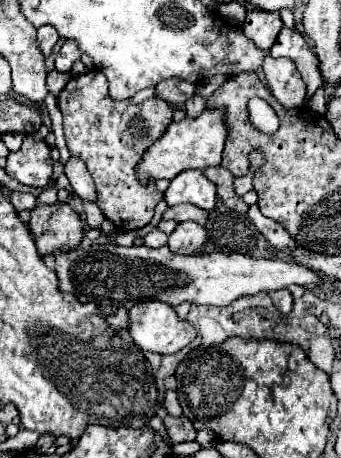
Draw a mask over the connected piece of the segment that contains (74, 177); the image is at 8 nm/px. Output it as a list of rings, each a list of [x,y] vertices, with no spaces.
[[[70,157],[70,161],[64,167],[64,173],[66,173],[66,177],[68,177],[74,193],[82,201],[94,201],[94,203],[98,203],[94,179],[88,175],[88,169],[84,169],[84,163],[80,163],[80,159]]]

